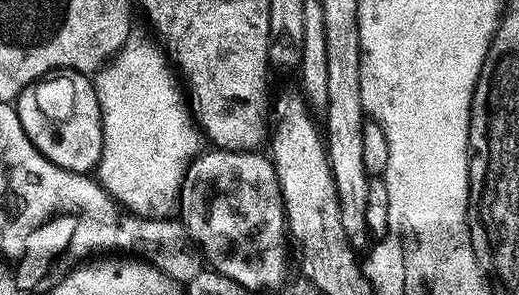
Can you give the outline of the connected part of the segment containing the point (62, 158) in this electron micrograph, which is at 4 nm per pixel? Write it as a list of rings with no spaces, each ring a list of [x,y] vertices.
[[[54,73],[23,89],[16,110],[24,133],[48,161],[77,175],[93,172],[102,160],[102,110],[93,82],[82,73]]]

